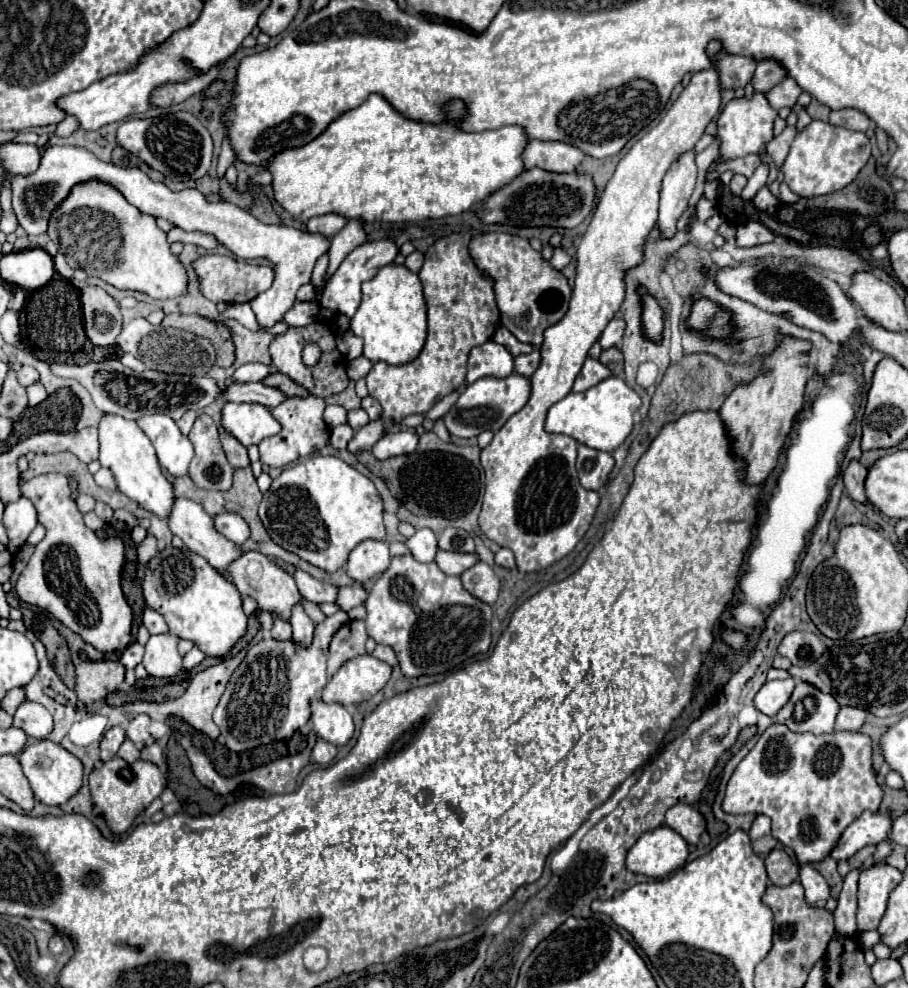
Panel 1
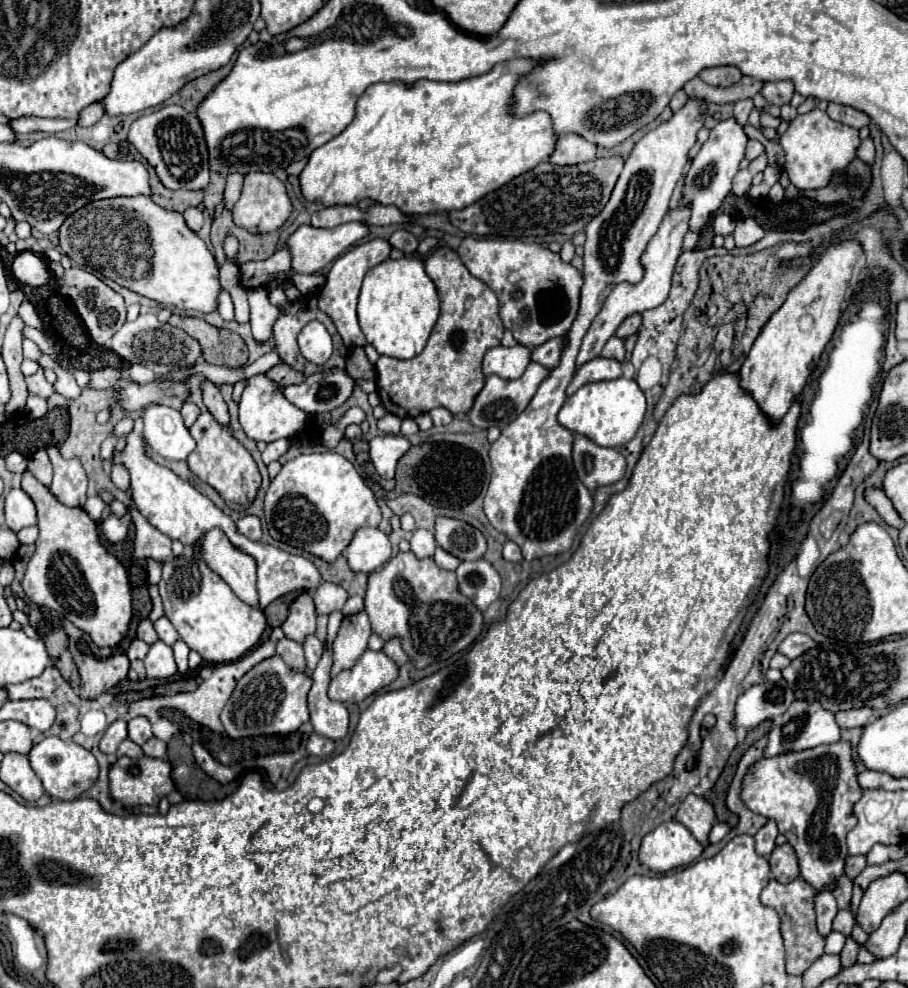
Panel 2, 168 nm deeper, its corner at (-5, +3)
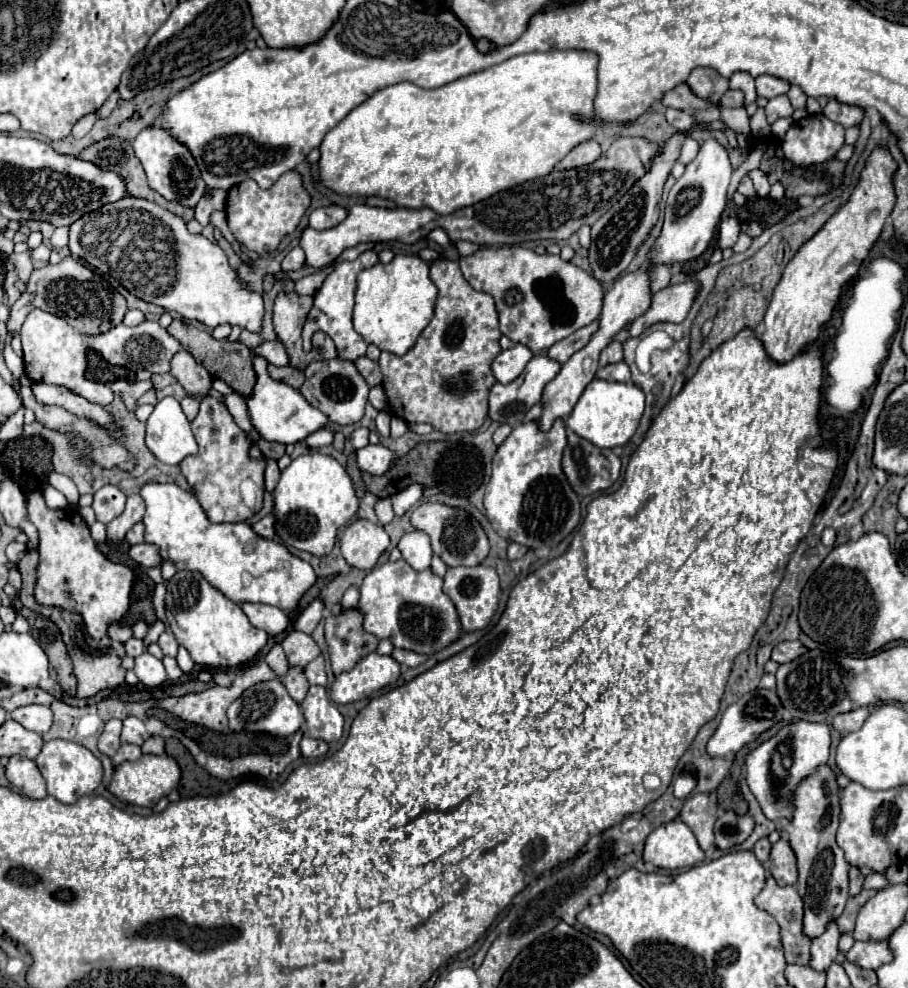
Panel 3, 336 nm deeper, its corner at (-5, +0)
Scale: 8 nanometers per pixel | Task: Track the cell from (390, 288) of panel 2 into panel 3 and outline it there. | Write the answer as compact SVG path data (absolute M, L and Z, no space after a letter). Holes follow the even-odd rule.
M395 255L391 263L377 263L357 275L353 325L367 343L375 343L379 349L395 355L405 355L433 319L435 301L437 287L429 279L429 265L419 255Z

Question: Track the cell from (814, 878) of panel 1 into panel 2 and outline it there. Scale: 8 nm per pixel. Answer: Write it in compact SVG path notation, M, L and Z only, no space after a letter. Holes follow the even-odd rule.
M819 890L815 894L815 912L817 912L817 930L827 936L831 932L831 920L837 914L835 896L829 890Z

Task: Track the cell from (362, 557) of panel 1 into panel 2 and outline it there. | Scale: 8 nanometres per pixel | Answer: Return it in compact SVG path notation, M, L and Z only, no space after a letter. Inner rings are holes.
M359 528L345 550L347 564L353 572L373 572L391 558L391 544L385 532L377 528Z

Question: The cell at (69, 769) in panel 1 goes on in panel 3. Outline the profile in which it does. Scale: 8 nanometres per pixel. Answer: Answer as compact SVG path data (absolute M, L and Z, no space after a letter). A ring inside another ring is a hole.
M65 739L47 741L35 763L47 781L47 793L61 803L75 803L79 797L93 793L103 779L101 761L87 747L75 741L65 741Z

